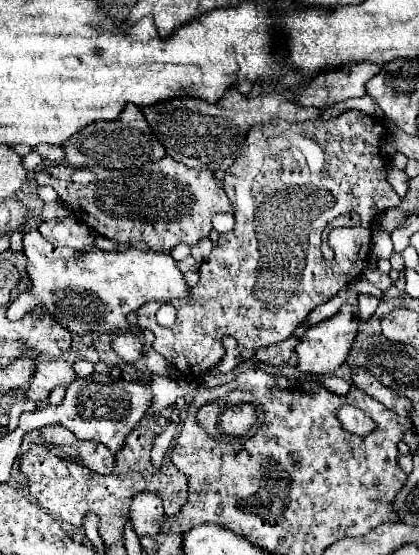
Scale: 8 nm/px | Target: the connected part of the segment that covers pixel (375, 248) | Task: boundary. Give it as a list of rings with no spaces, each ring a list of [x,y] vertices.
[[[383,230],[374,231],[371,239],[371,251],[381,259],[389,259],[393,253],[391,234]]]

